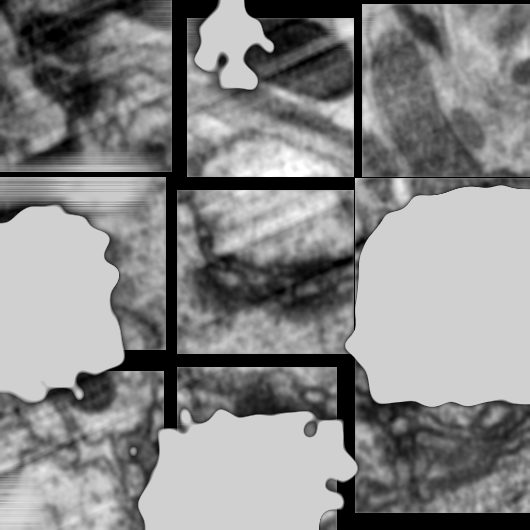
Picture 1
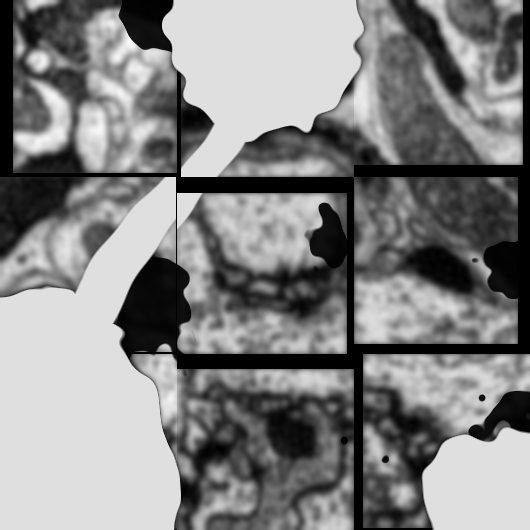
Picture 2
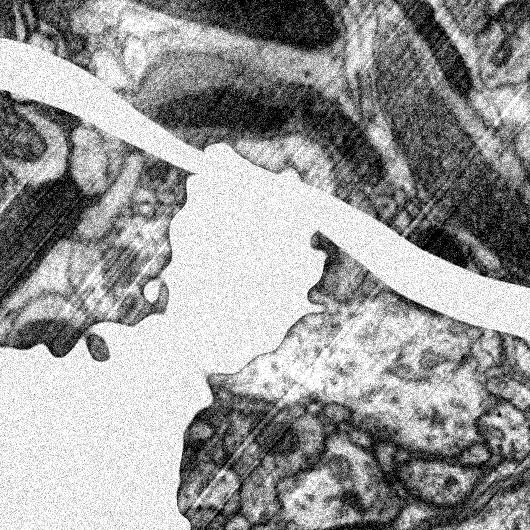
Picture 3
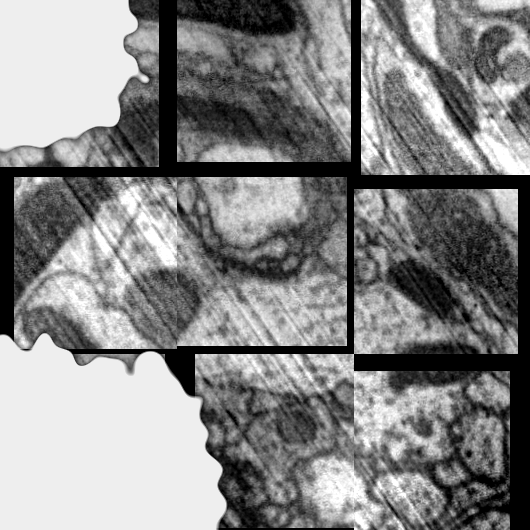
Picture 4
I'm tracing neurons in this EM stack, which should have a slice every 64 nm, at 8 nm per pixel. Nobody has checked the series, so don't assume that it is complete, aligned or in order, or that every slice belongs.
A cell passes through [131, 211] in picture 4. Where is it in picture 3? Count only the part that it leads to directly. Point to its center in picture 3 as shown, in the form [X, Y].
[97, 223]

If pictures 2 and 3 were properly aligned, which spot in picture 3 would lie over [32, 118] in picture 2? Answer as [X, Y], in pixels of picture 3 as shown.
[25, 142]

